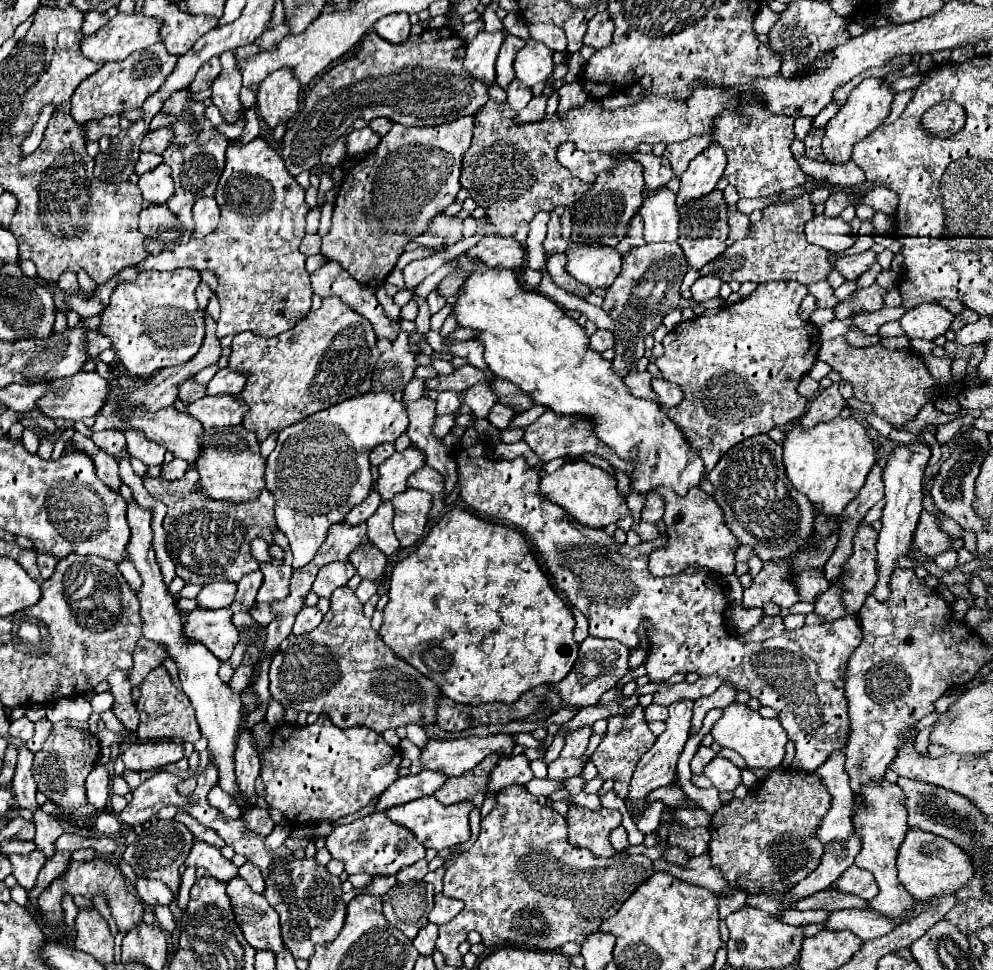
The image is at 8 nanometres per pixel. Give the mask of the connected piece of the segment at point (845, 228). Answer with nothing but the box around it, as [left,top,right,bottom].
[806,216,854,254]

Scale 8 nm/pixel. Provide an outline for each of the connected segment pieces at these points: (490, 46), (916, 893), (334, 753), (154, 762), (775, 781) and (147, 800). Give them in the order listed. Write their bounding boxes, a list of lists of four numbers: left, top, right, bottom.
[[464,30,508,82],[896,828,972,902],[258,714,402,824],[122,742,184,770],[708,768,832,894],[118,772,189,826]]

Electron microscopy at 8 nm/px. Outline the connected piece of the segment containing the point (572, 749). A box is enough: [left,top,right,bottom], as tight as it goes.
[562,726,592,758]

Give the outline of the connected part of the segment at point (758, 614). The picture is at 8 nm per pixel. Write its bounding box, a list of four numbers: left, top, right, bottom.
[728,606,762,634]

